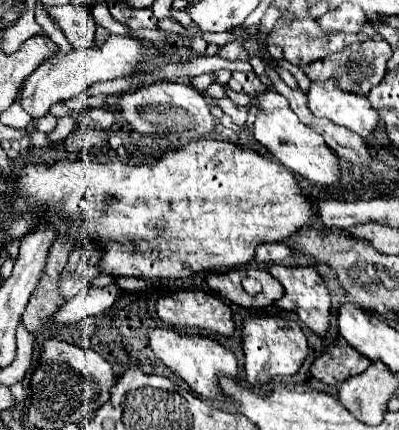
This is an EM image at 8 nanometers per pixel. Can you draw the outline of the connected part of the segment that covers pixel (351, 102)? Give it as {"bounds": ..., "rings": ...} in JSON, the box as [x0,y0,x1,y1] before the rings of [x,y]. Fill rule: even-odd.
{"bounds":[309,79,379,141],"rings":[[[337,79],[313,81],[309,91],[309,109],[317,117],[327,117],[335,125],[343,125],[353,133],[361,135],[365,141],[379,129],[379,115],[373,111],[367,97],[341,91]]]}

